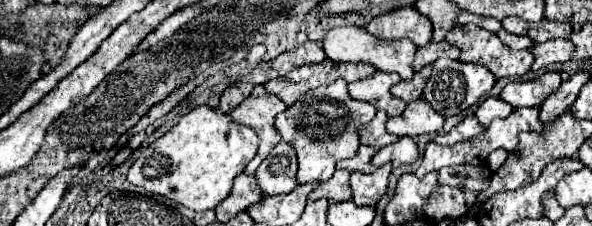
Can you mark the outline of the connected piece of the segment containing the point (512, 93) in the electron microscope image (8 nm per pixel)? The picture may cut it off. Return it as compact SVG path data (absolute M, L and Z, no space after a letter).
M546 72L530 82L506 84L500 98L508 102L512 108L524 108L524 106L538 108L544 102L544 98L548 98L548 94L560 88L560 82L562 82L560 72Z

